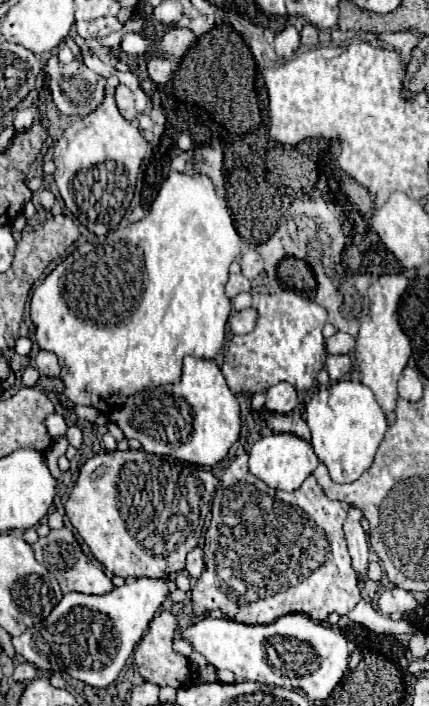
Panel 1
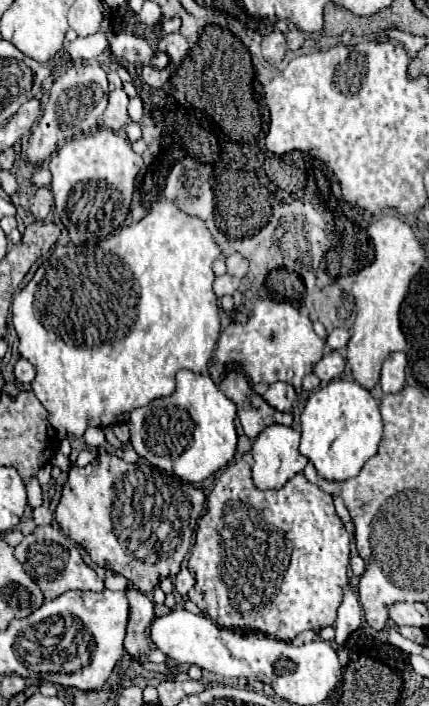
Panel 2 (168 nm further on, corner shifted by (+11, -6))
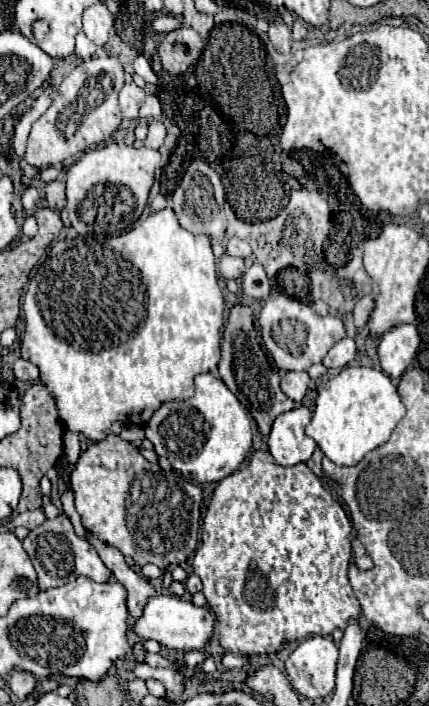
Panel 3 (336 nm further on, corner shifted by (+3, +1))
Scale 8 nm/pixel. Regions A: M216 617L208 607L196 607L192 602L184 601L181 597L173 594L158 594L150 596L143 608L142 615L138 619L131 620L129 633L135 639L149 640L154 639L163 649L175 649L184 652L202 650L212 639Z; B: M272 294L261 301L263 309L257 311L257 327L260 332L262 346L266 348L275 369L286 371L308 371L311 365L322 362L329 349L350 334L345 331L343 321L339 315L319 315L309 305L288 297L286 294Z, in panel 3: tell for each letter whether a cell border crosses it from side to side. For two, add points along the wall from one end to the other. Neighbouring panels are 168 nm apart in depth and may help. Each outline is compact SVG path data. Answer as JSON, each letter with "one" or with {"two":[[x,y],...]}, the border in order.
{"A":"one","B":"one"}

